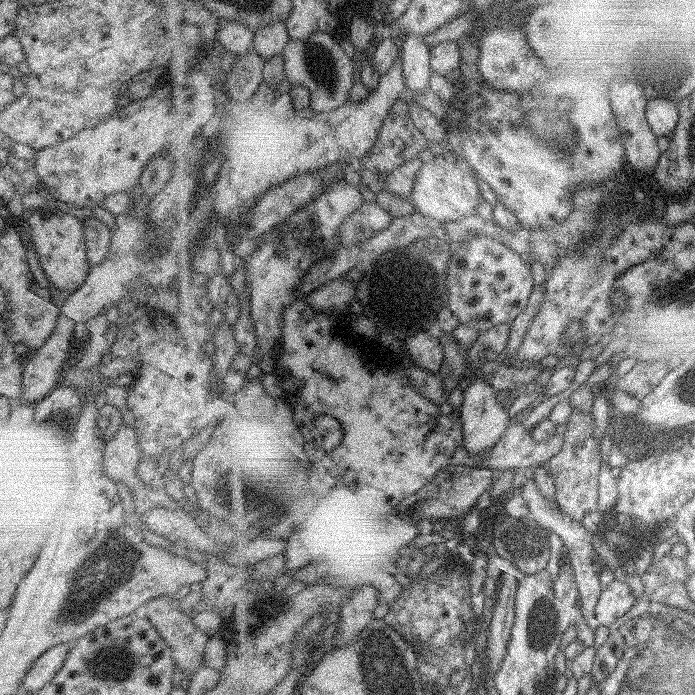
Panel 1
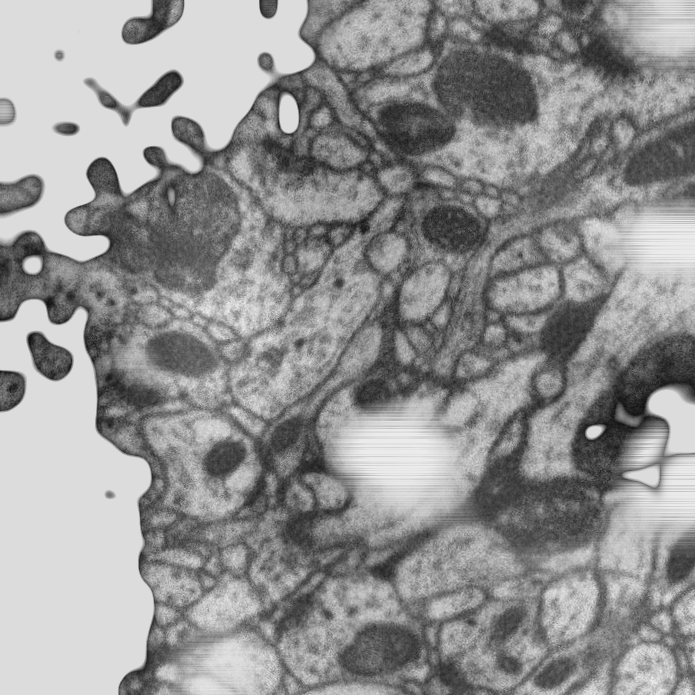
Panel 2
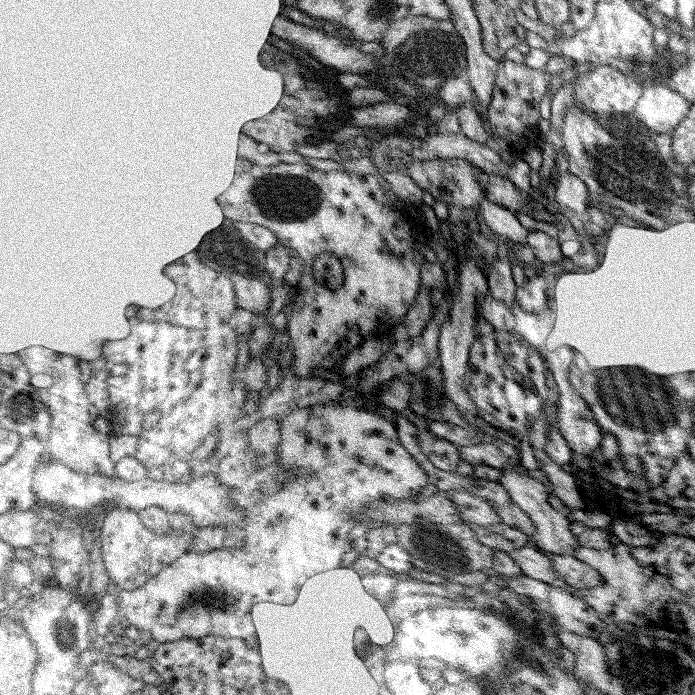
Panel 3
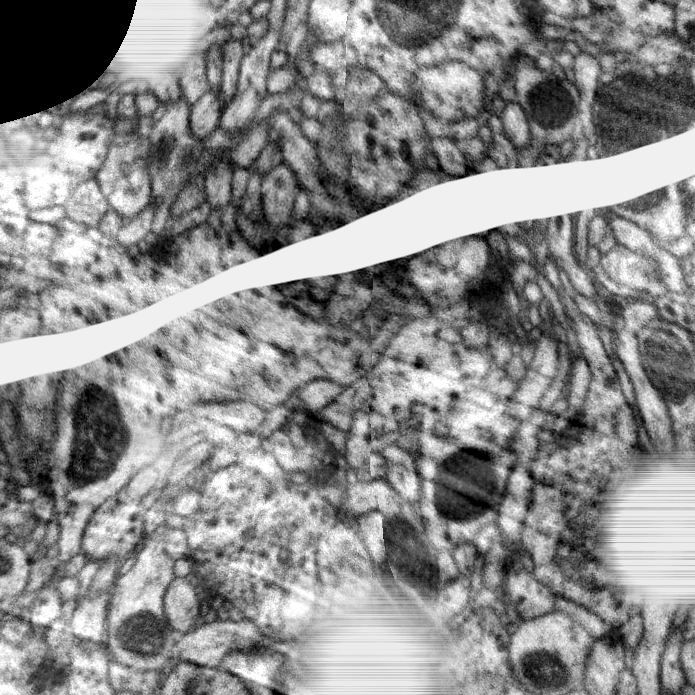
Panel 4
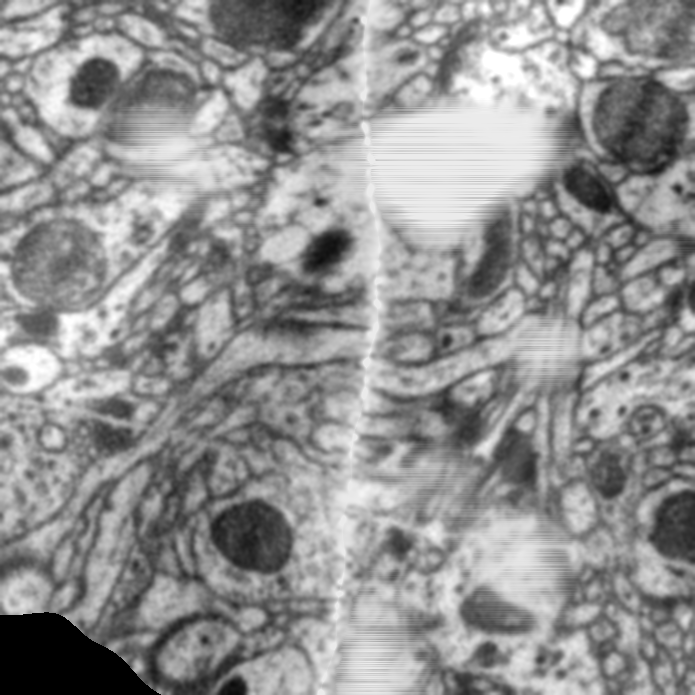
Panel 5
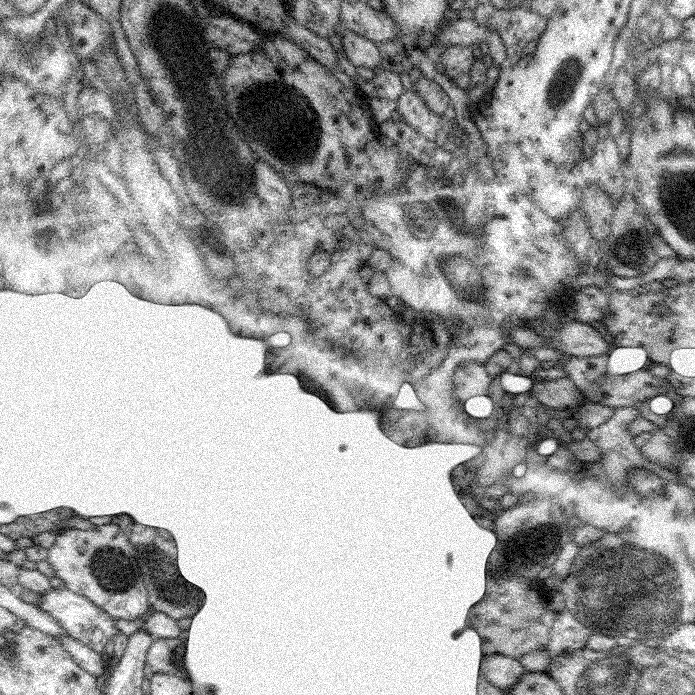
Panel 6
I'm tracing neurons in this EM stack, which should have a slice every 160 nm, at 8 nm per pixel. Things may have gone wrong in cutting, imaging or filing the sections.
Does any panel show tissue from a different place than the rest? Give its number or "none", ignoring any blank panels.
2

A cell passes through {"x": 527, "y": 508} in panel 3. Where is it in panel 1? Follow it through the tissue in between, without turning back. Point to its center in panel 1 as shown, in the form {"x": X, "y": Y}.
{"x": 417, "y": 69}

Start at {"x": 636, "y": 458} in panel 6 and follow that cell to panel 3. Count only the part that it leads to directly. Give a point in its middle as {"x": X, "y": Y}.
{"x": 532, "y": 558}

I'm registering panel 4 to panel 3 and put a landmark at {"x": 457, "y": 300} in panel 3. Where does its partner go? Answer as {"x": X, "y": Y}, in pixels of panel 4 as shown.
{"x": 468, "y": 279}

